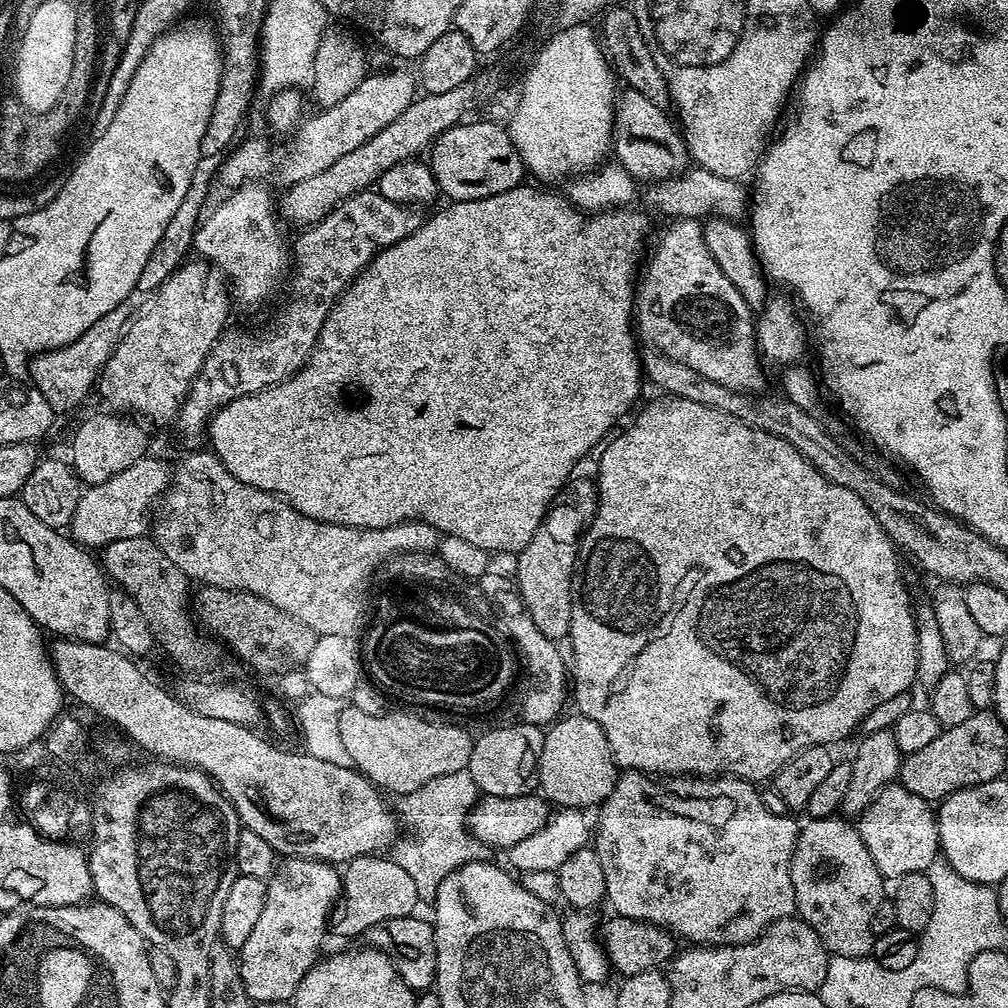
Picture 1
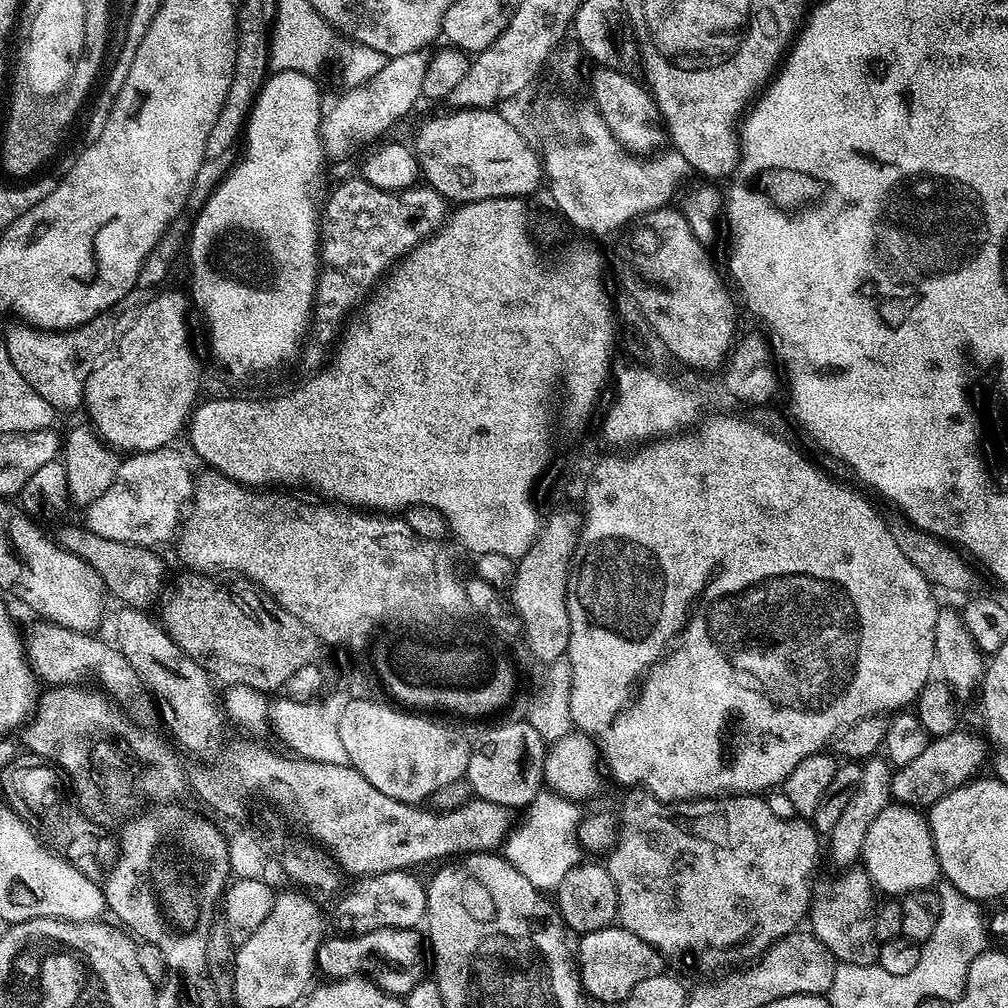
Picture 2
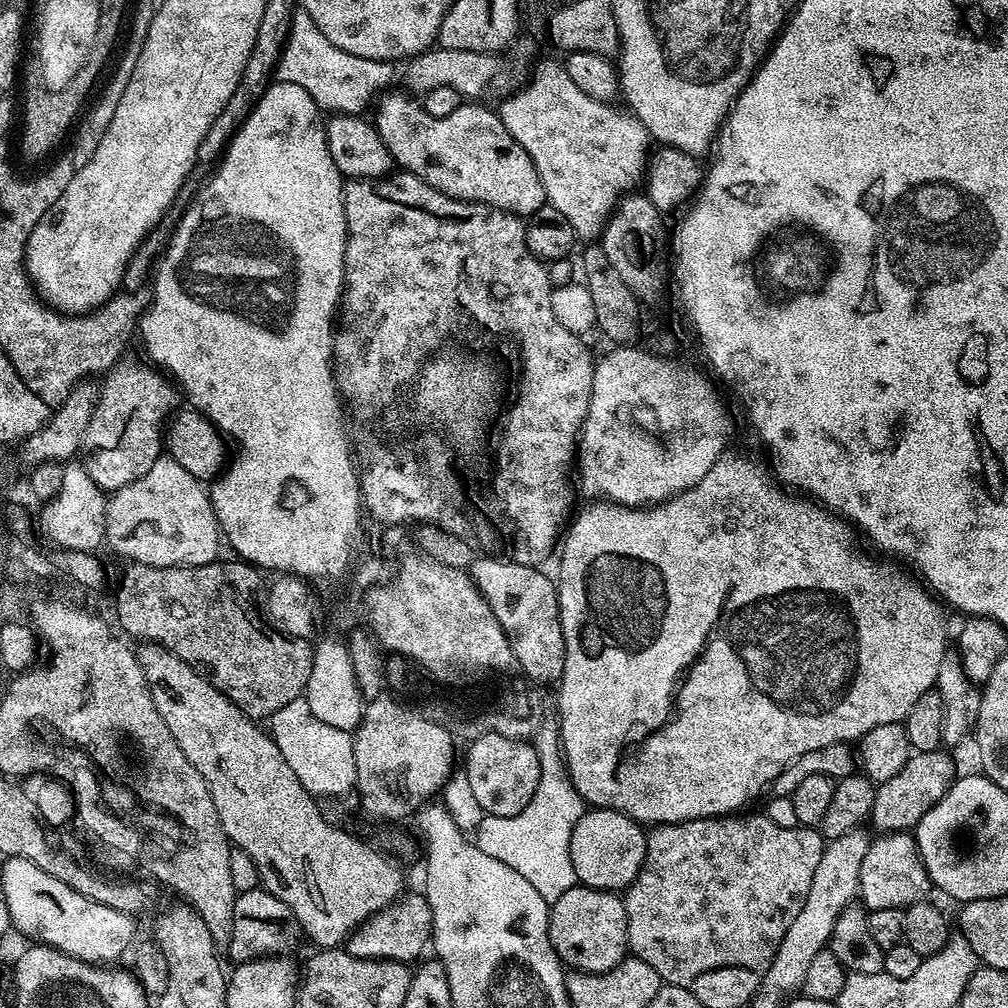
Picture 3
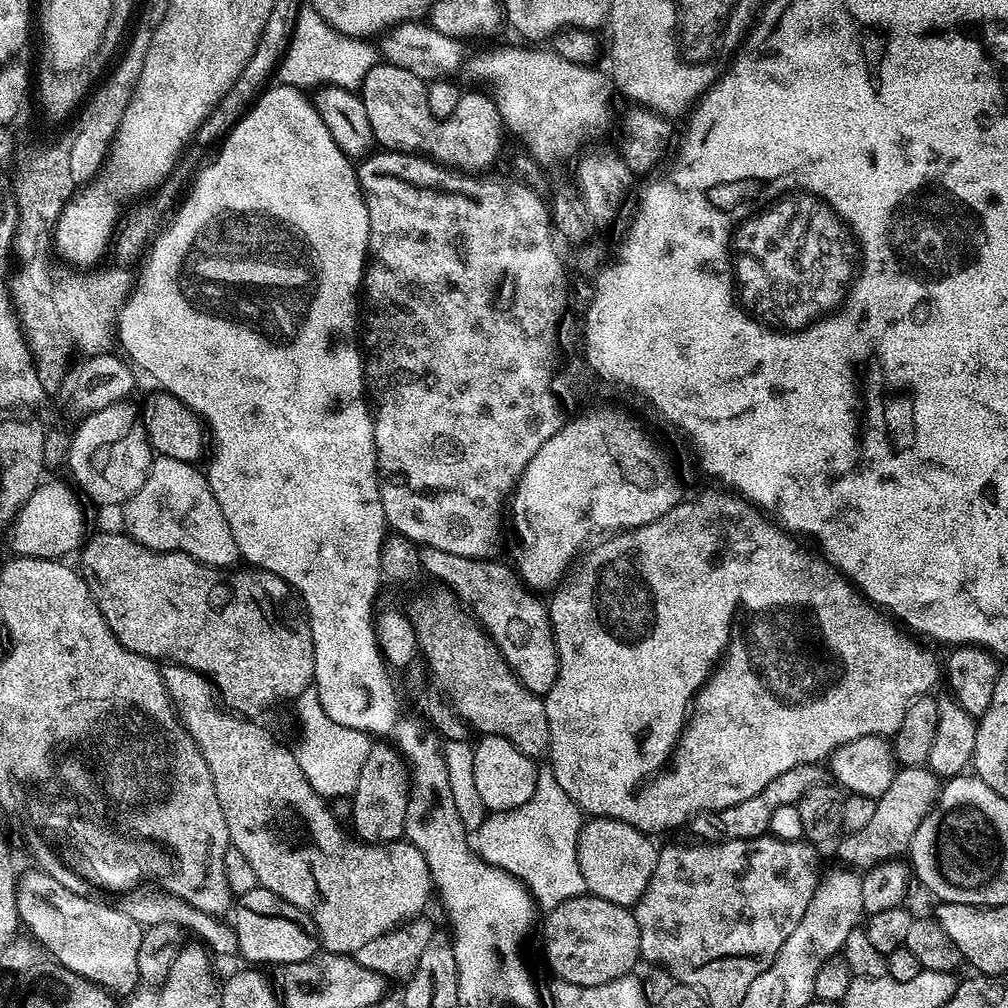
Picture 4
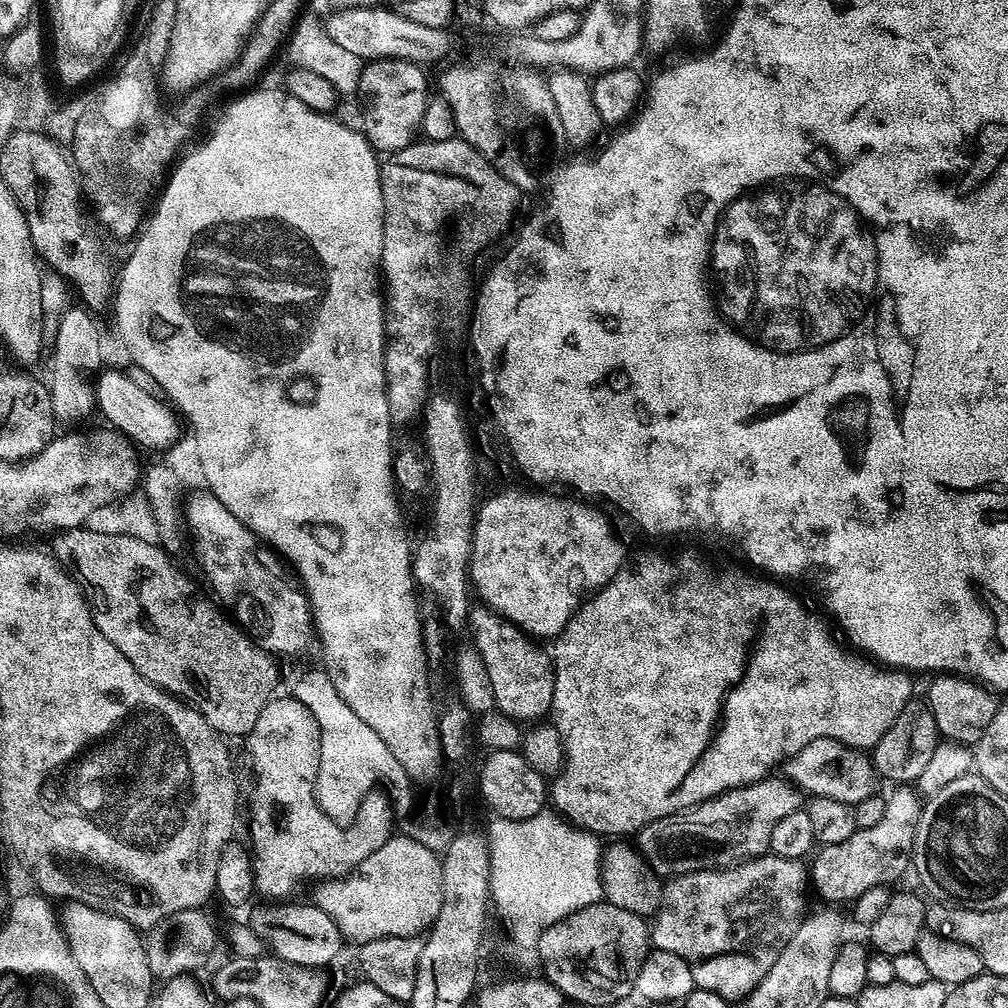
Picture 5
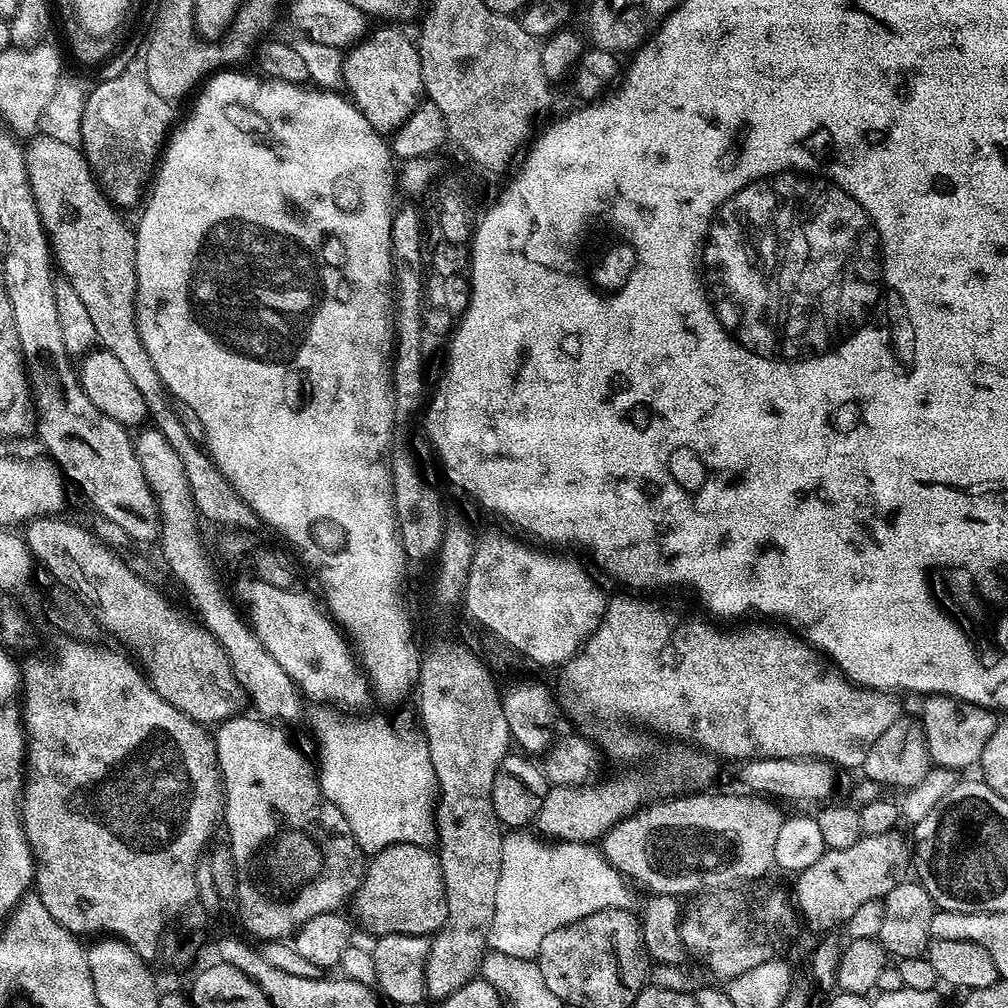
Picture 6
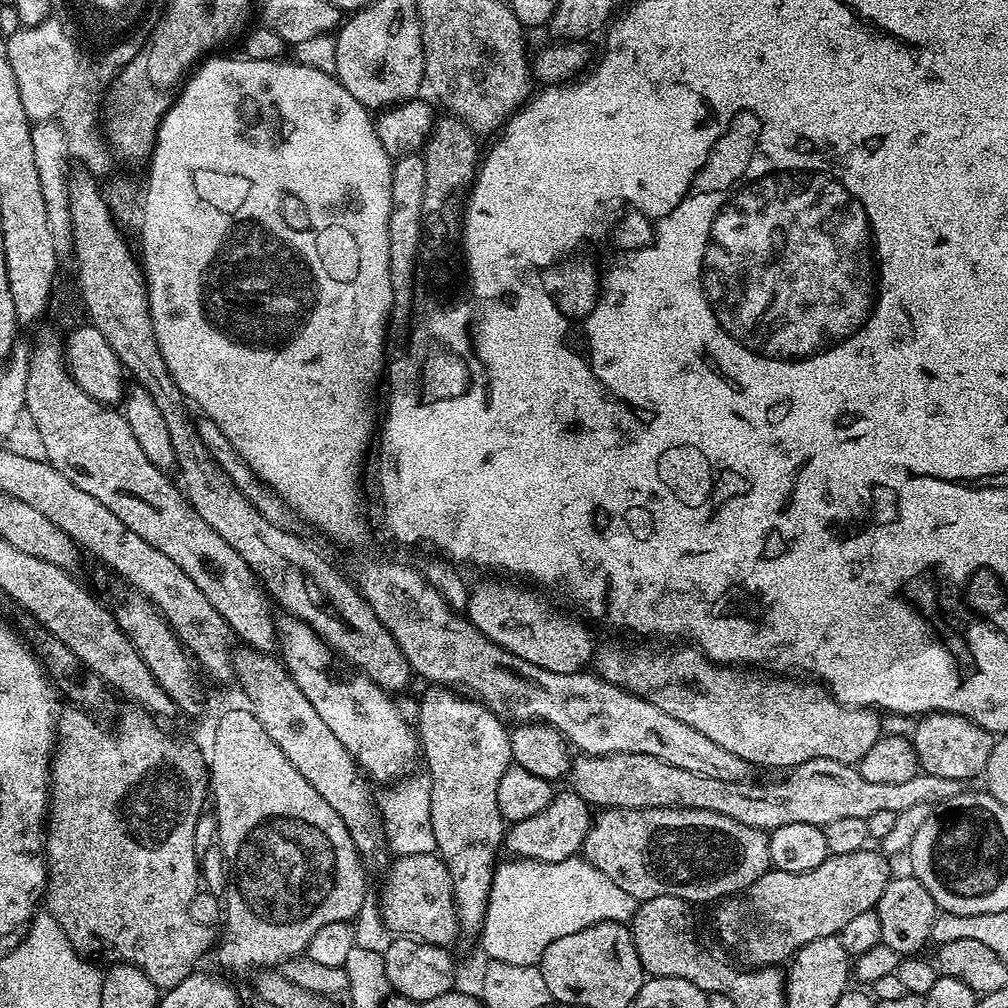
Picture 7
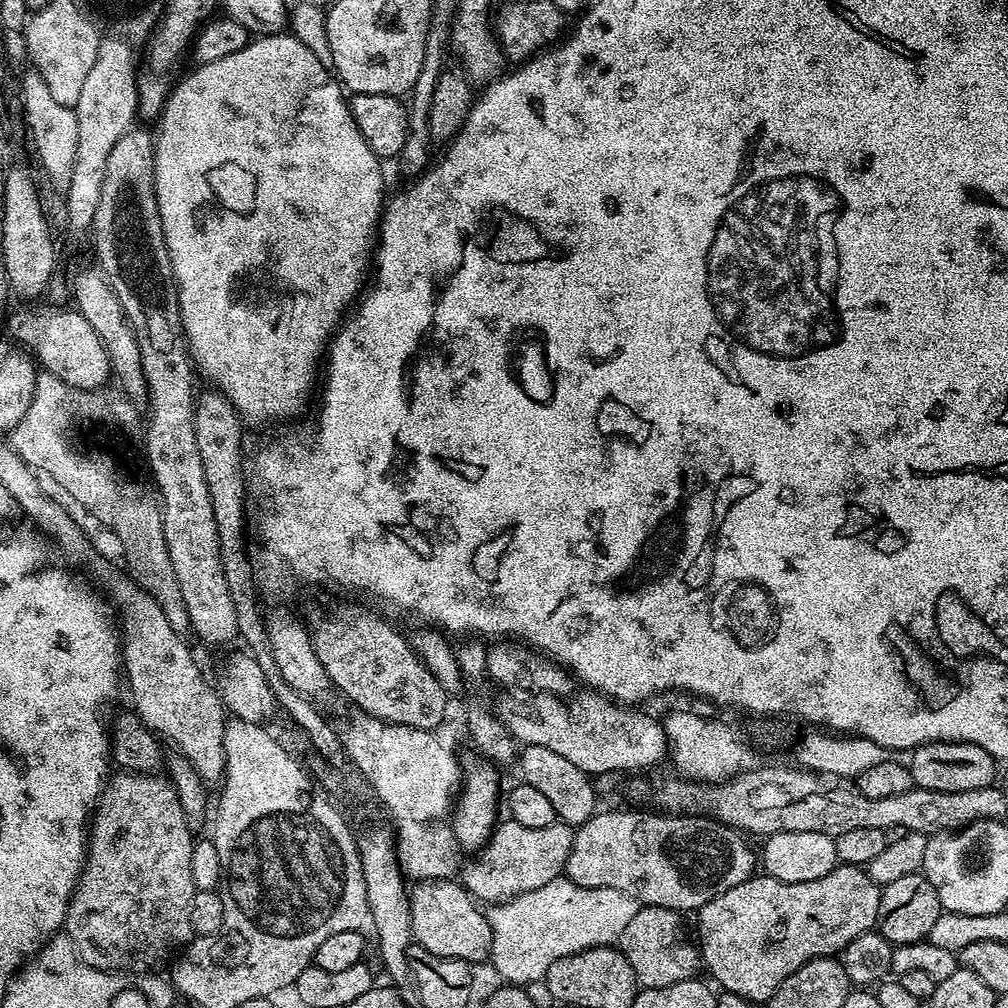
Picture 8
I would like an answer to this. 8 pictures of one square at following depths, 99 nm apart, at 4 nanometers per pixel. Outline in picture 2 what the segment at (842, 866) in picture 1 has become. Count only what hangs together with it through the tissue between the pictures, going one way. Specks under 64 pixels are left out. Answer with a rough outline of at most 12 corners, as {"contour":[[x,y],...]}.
{"contour":[[848,870],[811,905],[811,931],[839,963],[875,964],[872,879]]}

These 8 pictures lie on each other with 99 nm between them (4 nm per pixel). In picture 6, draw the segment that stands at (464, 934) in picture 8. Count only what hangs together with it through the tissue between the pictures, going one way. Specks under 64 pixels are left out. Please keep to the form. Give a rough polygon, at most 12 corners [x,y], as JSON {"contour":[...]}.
{"contour":[[391,844],[350,904],[377,937],[427,936],[446,918],[437,853]]}

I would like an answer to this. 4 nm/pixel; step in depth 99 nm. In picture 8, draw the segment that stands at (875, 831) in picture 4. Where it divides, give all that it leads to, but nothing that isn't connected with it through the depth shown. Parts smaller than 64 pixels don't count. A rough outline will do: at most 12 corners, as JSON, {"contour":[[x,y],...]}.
{"contour":[[837,863],[753,874],[698,910],[703,967],[767,1002],[876,928],[882,888]]}

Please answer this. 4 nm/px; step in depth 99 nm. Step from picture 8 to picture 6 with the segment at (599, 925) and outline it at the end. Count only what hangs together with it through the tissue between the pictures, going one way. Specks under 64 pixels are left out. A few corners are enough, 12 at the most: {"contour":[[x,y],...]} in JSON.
{"contour":[[500,841],[493,953],[536,958],[544,935],[633,907],[599,847]]}

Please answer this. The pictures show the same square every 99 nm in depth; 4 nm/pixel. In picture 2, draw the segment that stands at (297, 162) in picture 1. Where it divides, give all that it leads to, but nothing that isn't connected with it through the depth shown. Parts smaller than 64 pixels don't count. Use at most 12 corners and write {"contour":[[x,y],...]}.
{"contour":[[427,51],[388,59],[321,117],[325,155],[381,139],[422,98]]}

